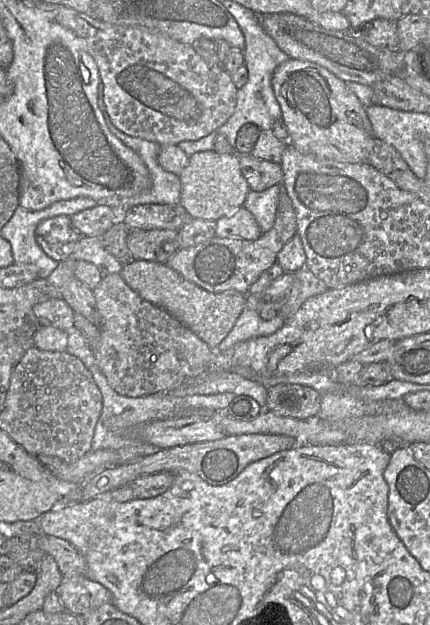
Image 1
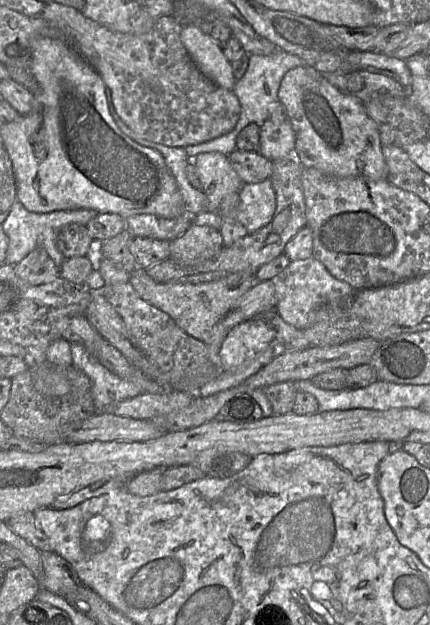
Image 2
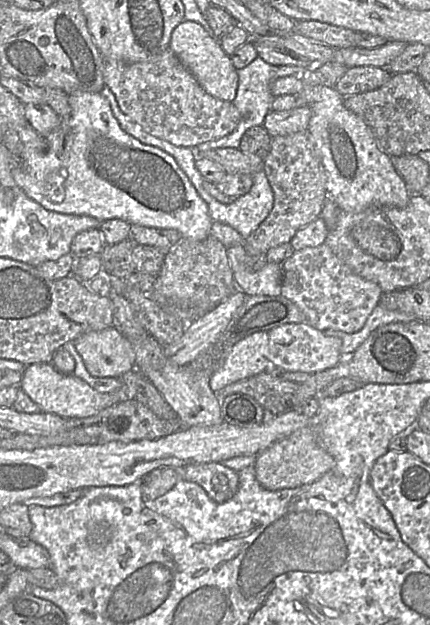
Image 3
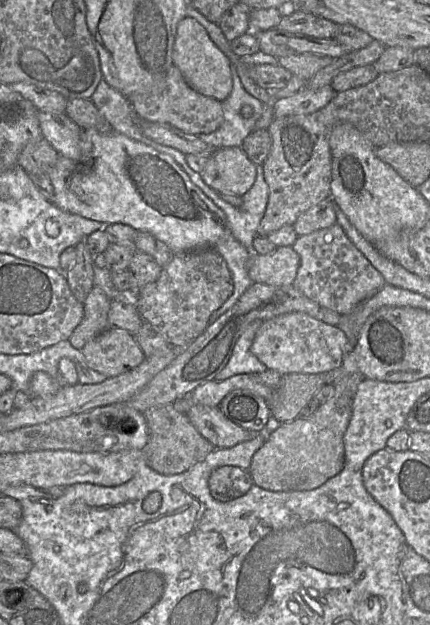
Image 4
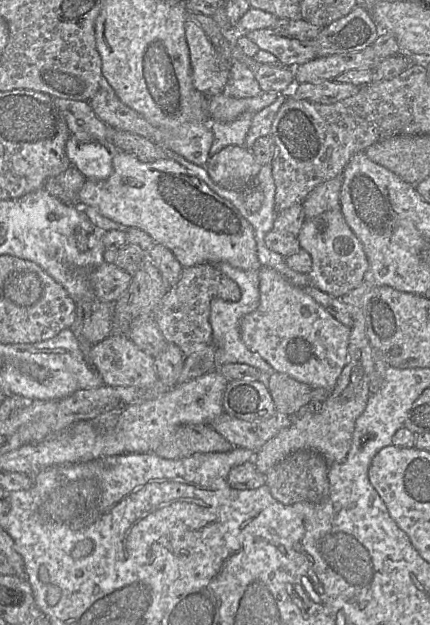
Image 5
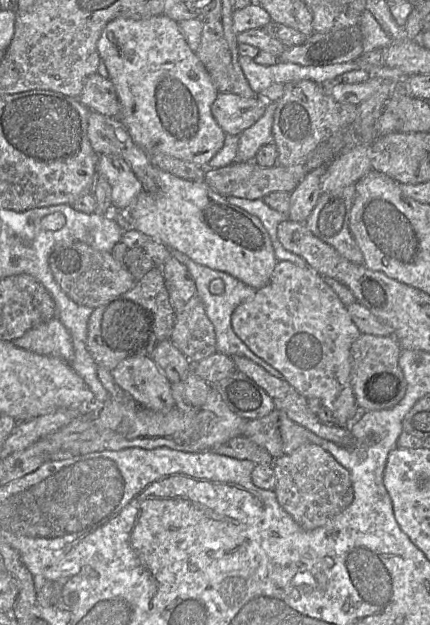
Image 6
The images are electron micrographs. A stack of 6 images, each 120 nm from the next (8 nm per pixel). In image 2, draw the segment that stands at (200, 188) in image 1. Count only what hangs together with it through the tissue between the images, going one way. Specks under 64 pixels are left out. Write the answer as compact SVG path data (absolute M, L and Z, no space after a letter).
M218 152L201 153L193 158L202 191L207 197L206 212L219 212L223 199L231 193L239 192L243 182L237 175L227 155Z

